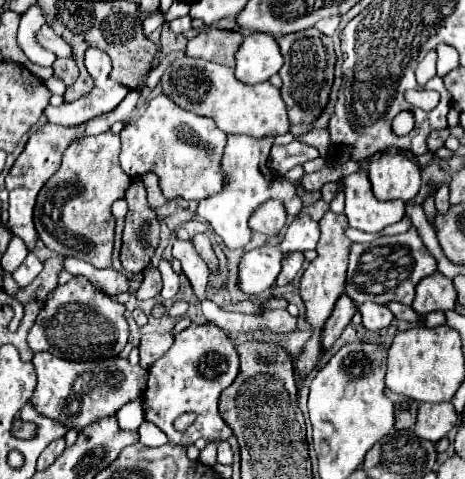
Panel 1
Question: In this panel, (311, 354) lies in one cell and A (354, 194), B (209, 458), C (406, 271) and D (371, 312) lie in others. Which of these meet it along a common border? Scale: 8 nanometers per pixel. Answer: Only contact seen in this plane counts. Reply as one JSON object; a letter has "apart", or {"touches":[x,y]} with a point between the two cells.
{"A":{"touches":[346,218]},"B":"apart","C":{"touches":[347,267]},"D":"apart"}

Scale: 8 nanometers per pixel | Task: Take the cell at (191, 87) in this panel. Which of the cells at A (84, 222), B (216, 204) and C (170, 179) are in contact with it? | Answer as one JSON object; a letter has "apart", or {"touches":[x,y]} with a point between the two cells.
{"A":"apart","B":{"touches":[249,135]},"C":{"touches":[195,113]}}

